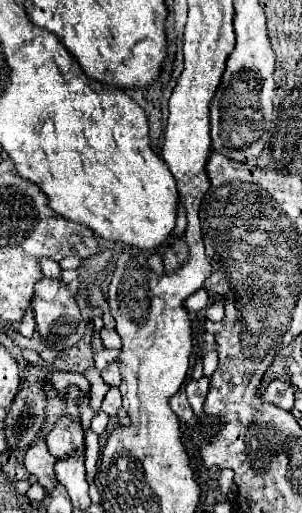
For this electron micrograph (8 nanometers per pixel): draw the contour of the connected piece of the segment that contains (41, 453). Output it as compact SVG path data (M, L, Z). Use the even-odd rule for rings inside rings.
M44 440L32 442L32 446L24 452L24 468L28 470L28 474L34 474L38 478L38 482L48 490L56 486L56 482L54 482L56 480L54 460L56 458L48 454Z

